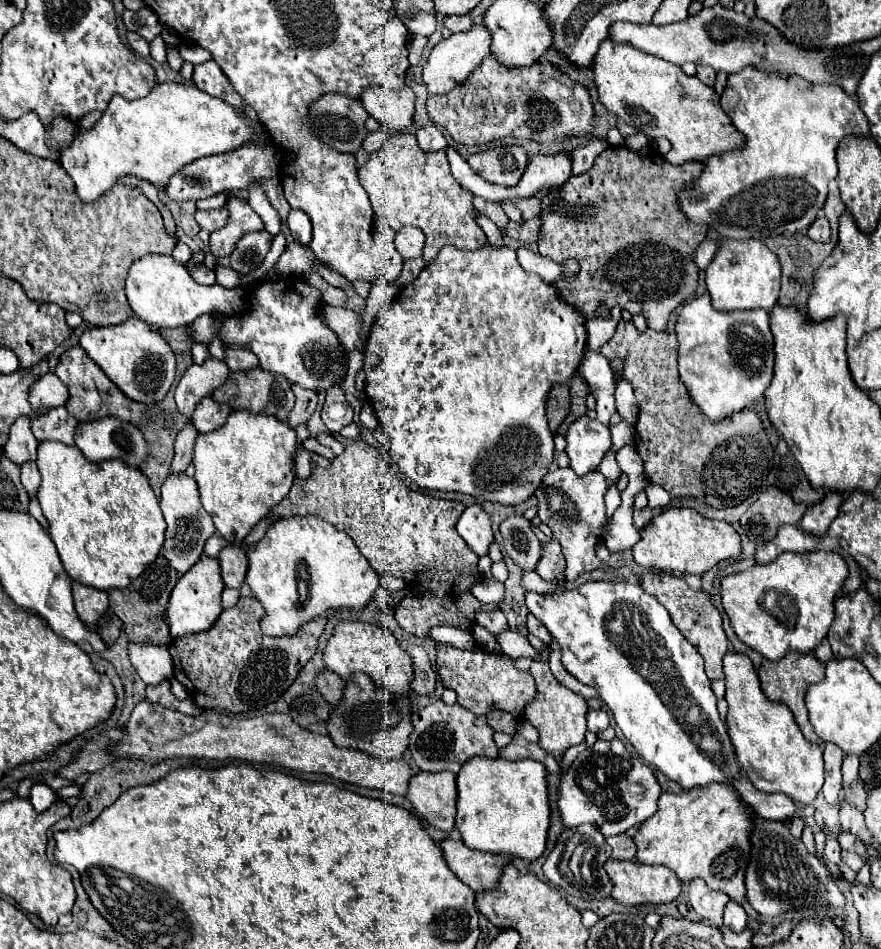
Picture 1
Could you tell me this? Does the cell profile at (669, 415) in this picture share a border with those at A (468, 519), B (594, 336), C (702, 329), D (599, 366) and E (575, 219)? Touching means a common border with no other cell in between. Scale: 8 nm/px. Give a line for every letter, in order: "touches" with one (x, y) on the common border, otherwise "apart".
A: apart
B: touches (612, 335)
C: touches (690, 393)
D: touches (604, 355)
E: touches (656, 330)

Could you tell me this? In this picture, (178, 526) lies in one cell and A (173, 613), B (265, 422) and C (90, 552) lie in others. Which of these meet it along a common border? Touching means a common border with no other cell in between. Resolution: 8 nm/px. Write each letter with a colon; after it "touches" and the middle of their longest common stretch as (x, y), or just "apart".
A: touches (192, 565)
B: touches (202, 504)
C: touches (164, 522)

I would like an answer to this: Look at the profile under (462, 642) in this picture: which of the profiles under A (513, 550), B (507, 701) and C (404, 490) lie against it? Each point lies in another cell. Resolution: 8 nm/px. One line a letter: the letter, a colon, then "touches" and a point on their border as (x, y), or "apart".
A: apart
B: touches (456, 646)
C: touches (448, 625)

